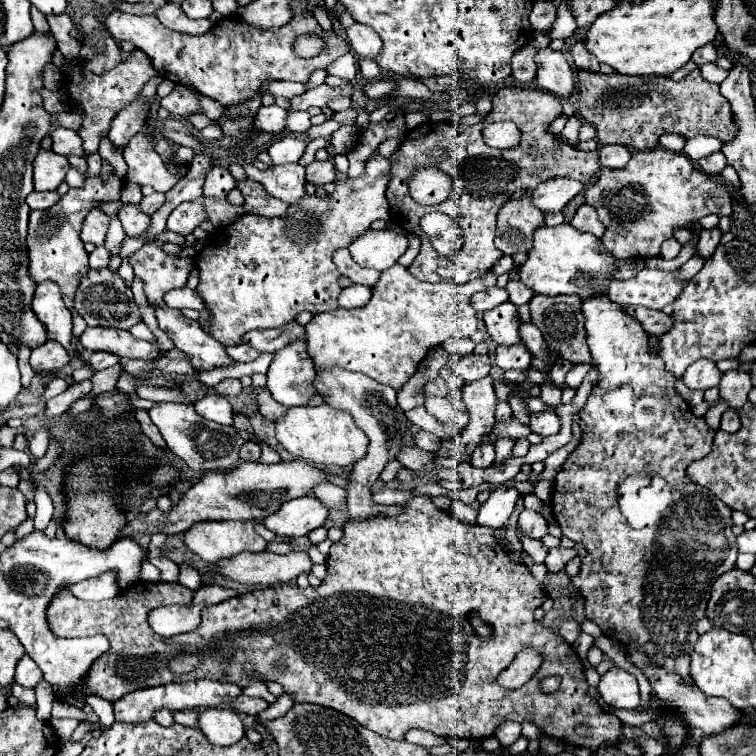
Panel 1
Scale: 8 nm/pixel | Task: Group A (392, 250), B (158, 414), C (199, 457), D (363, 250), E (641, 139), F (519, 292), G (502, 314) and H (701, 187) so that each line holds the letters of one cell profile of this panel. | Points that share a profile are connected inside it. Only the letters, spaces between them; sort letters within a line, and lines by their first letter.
A D
B C
E
F
G
H

